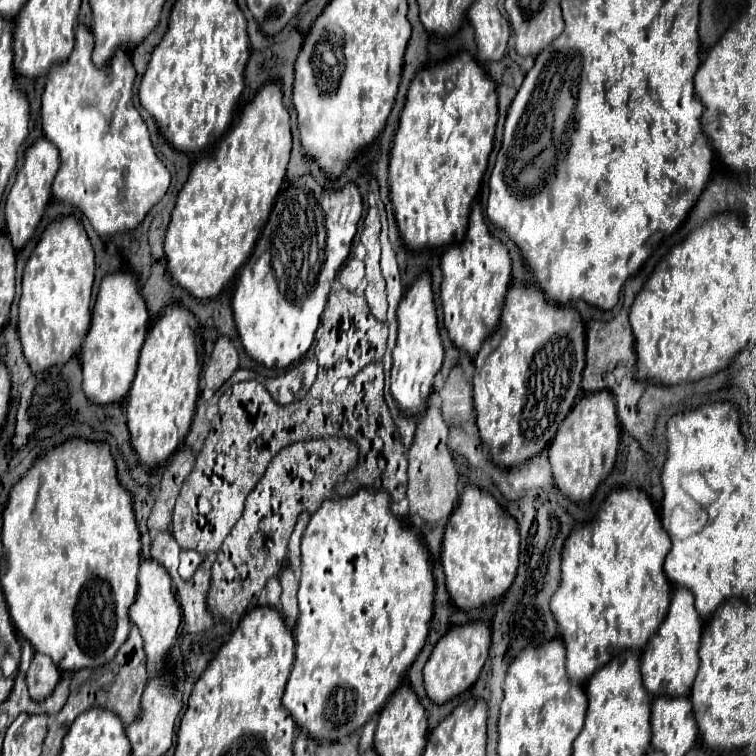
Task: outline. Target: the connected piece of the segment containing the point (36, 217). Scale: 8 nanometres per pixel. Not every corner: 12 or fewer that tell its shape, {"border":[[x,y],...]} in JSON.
{"border":[[41,137],[25,151],[5,201],[15,249],[51,199],[59,155]]}

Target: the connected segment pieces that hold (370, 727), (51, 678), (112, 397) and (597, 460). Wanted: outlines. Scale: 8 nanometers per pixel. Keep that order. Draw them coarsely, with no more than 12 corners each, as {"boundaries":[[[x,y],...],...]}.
{"boundaries":[[[377,715],[361,729],[359,749],[373,747]],[[37,653],[27,671],[29,695],[43,701],[53,693],[61,671]],[[133,271],[105,275],[79,353],[83,393],[133,383],[149,311]],[[585,393],[549,459],[571,501],[591,499],[619,447],[617,401]]]}

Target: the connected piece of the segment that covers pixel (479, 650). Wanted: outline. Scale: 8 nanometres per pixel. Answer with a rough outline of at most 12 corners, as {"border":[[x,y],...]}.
{"border":[[485,621],[451,627],[425,669],[435,703],[469,689],[487,659]]}

